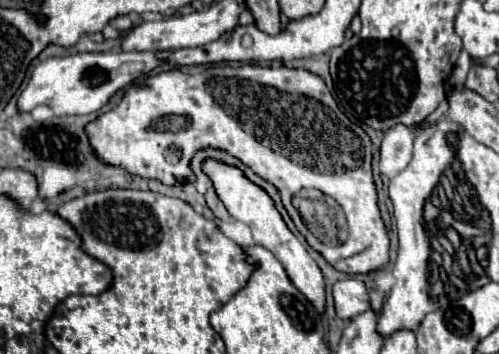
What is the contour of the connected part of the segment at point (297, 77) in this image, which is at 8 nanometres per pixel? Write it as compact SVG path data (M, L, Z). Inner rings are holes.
M243 64L239 68L213 66L199 74L167 70L149 75L143 86L129 86L125 90L123 100L117 108L101 114L97 122L89 124L89 138L93 138L97 154L101 154L101 158L105 158L105 162L109 162L111 166L125 166L125 170L129 170L131 174L137 174L141 178L155 178L167 186L173 186L177 182L189 182L195 178L189 168L189 160L199 148L211 146L227 150L281 192L283 206L287 208L289 216L293 218L299 232L307 238L307 242L309 230L301 222L299 212L293 208L291 198L301 188L312 188L302 190L321 190L337 200L337 204L345 210L347 216L349 238L339 248L315 248L335 270L341 270L345 274L369 274L389 262L389 236L377 206L377 192L371 172L371 140L359 124L353 124L339 110L325 82L309 70ZM169 114L187 116L189 126L181 132L157 132L153 128L155 122L161 116Z

